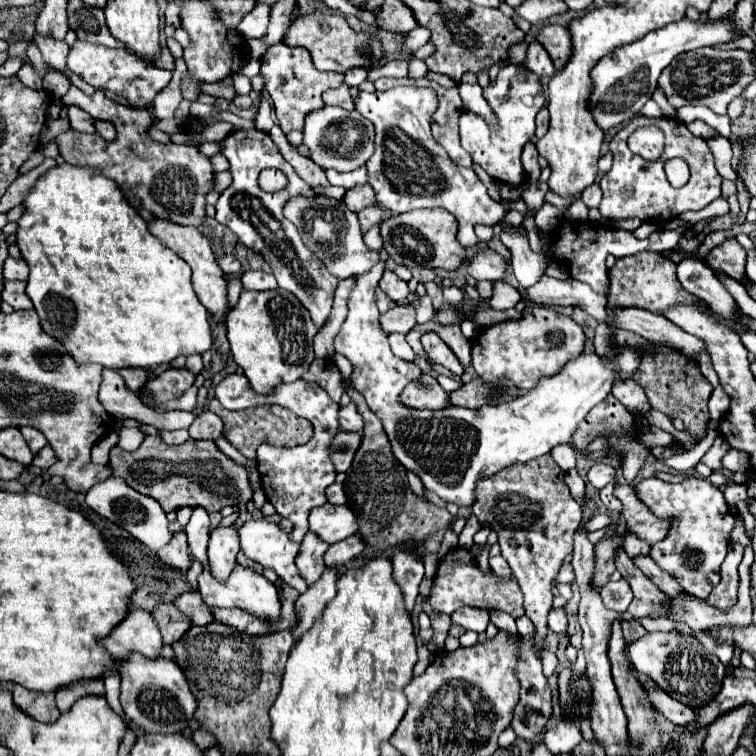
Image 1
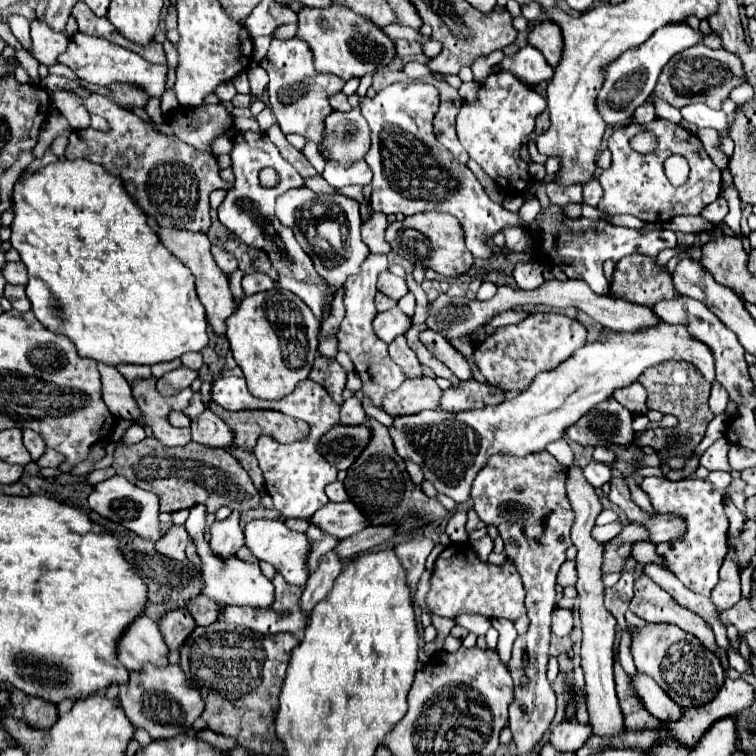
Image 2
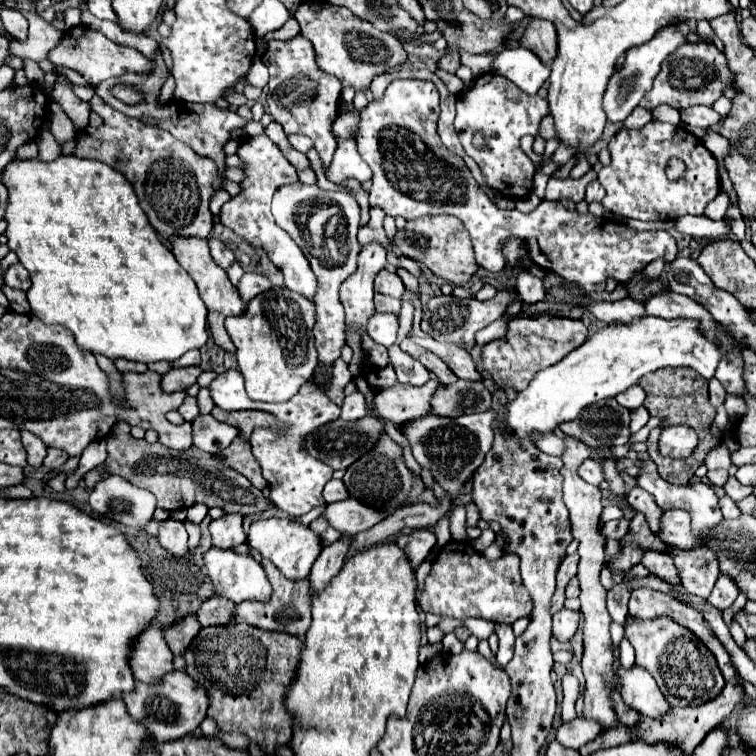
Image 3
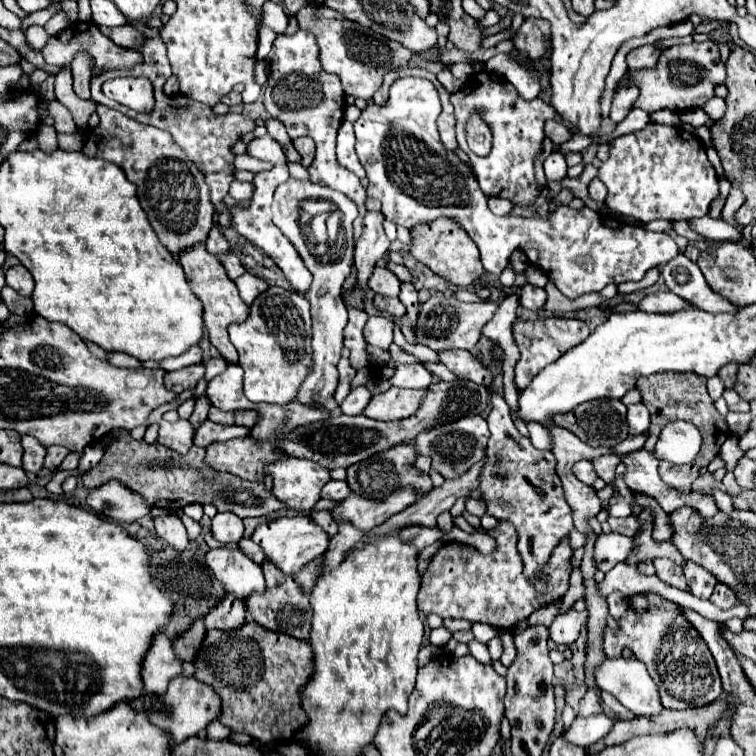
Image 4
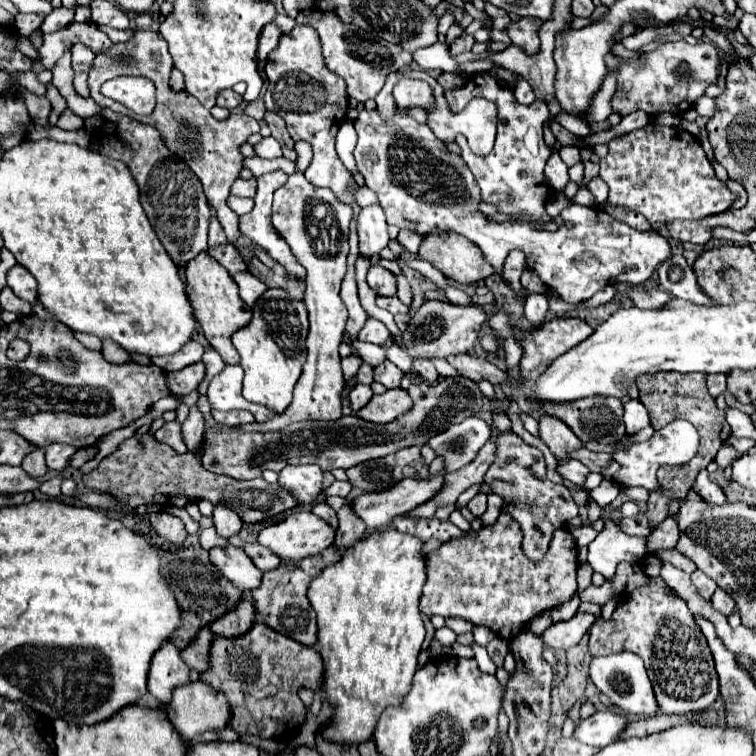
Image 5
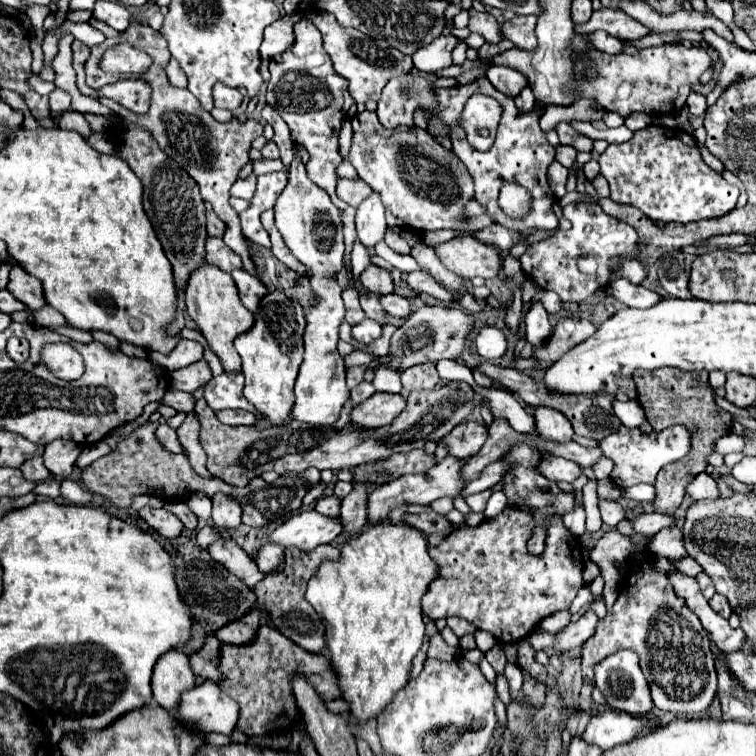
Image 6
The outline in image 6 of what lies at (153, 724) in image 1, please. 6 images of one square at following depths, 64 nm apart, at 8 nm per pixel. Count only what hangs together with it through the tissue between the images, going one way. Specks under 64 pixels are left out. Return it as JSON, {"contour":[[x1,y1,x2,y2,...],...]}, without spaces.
{"contour":[[204,682,202,686,182,694,182,702,176,712,182,722,190,722,196,730,204,730,208,734,220,732,228,736,234,732,240,718,238,704,214,682]]}

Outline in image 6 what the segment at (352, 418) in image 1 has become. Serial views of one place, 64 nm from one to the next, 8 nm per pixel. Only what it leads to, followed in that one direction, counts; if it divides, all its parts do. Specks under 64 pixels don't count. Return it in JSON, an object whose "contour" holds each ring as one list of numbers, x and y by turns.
{"contour":[[360,382,356,388,352,388,352,402,354,402,354,404,360,404,360,402,368,400,374,392,376,392,376,390,374,390,372,382]]}

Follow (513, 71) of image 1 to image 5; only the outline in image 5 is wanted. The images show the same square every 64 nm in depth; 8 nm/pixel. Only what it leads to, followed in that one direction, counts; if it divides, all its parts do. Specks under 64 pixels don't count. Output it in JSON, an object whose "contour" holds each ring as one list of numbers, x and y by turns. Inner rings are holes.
{"contour":[[488,72,472,76,462,88,456,90,446,90,446,102,452,112,460,112,474,96,482,96,486,100,492,100,498,106,498,136,492,154,488,156,476,156,472,150,468,150,466,140,462,136,456,136,456,144,460,146,460,156,472,170,478,186,480,186,480,198,484,202,490,202,498,208,498,212,508,214,508,220,516,222,552,222,552,218,546,214,546,204,550,200,550,188,544,178,544,166,546,160,552,154,552,148,548,148,542,140,542,124,548,120,550,112,548,106,540,100,536,100,530,106,522,106,514,100,512,90,502,88],[528,132,536,132,538,136,538,146,526,144]]}

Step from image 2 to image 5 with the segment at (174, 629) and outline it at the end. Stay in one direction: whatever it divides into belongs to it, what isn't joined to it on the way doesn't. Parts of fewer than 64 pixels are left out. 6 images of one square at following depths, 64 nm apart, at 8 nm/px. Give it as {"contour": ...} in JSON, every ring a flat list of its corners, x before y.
{"contour":[[202,628,198,632,198,638,186,650,182,650,182,658,192,670,202,674,210,668,210,642,212,640,214,640,214,634,208,628]]}

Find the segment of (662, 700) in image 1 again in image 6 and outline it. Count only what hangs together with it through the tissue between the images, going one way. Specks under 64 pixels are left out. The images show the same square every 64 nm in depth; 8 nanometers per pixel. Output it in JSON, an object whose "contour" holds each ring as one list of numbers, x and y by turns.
{"contour":[[632,650,614,652,612,656,604,658,600,664,596,664,594,672,596,672,596,688,600,688,600,692,606,698,606,704,610,708,630,712,630,714,648,714,654,708,648,682,638,666,638,656]]}

